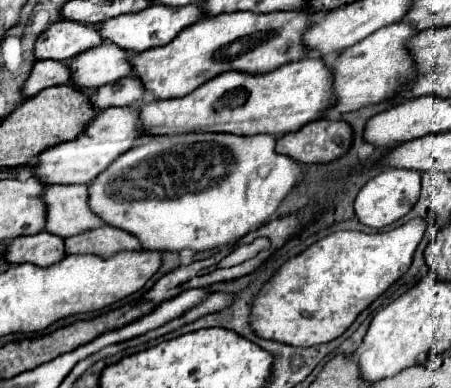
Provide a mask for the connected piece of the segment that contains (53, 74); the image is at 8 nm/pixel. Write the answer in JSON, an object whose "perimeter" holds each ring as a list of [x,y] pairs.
{"perimeter":[[[39,60],[33,70],[31,76],[27,78],[25,86],[23,86],[23,94],[35,96],[45,88],[57,86],[57,84],[69,84],[71,80],[71,68],[67,62],[59,62],[59,60]]]}

